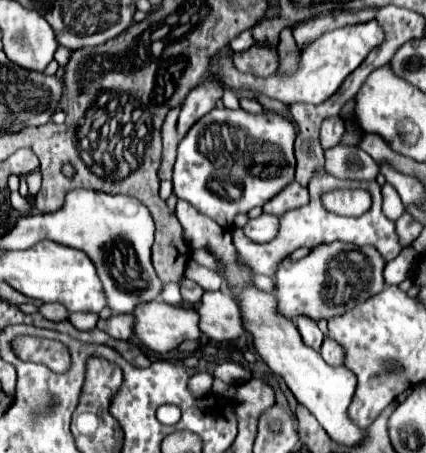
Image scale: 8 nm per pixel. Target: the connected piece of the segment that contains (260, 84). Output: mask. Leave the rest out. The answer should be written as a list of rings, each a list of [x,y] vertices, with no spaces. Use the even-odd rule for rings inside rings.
[[[371,20],[371,22],[365,22],[365,24],[345,26],[345,28],[325,32],[323,36],[319,36],[311,46],[307,46],[307,50],[301,52],[299,70],[295,74],[289,74],[289,76],[273,74],[269,78],[245,76],[243,72],[237,72],[231,58],[219,58],[219,60],[213,60],[211,68],[205,72],[203,78],[217,76],[217,78],[221,78],[225,82],[225,88],[263,92],[269,98],[275,98],[275,100],[279,100],[279,102],[283,102],[287,106],[297,104],[297,102],[321,104],[321,100],[327,100],[329,96],[333,96],[333,92],[337,92],[337,88],[343,84],[345,76],[349,76],[365,60],[365,56],[373,48],[377,48],[377,44],[381,44],[383,40],[385,40],[385,36],[381,32],[381,26],[375,20]]]

